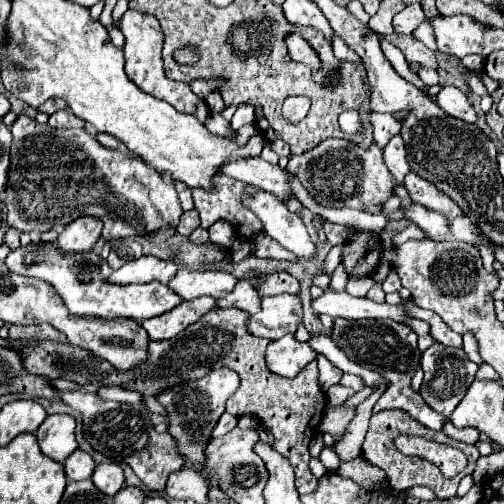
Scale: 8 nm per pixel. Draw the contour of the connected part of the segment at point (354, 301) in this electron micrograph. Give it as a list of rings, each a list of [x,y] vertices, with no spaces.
[[[324,292],[318,300],[312,300],[312,308],[318,314],[328,314],[332,318],[348,318],[348,320],[362,320],[362,318],[390,318],[394,322],[408,320],[406,302],[414,302],[412,298],[402,300],[400,304],[376,304],[370,298],[350,296],[346,292]]]

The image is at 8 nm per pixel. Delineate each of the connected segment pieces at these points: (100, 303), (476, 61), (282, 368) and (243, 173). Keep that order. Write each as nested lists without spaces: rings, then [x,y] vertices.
[[[30,242],[28,246],[20,246],[8,254],[4,264],[14,274],[48,282],[74,316],[98,316],[98,318],[124,316],[134,320],[146,320],[172,310],[182,300],[168,284],[160,282],[128,284],[128,286],[110,284],[100,276],[98,254],[94,254],[92,250],[66,254],[54,242]]]
[[[477,54],[467,55],[461,59],[461,63],[463,64],[463,66],[470,71],[481,69],[483,70],[485,62],[486,58]]]
[[[282,336],[266,350],[266,364],[274,374],[296,376],[308,362],[316,360],[318,352],[294,336]]]
[[[262,156],[228,160],[218,168],[218,174],[226,174],[230,178],[242,180],[244,184],[256,184],[264,190],[276,192],[276,196],[280,196],[280,200],[284,202],[286,202],[286,196],[292,192],[284,170],[280,166],[268,164]]]

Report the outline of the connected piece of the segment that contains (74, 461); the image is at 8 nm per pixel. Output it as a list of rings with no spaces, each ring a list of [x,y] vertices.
[[[74,450],[66,460],[64,460],[64,470],[66,470],[66,476],[70,480],[88,480],[92,478],[94,474],[94,468],[96,468],[96,462],[92,460],[92,456],[84,450]]]

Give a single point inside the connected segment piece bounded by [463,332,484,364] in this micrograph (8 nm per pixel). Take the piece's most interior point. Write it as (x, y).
(470, 346)

